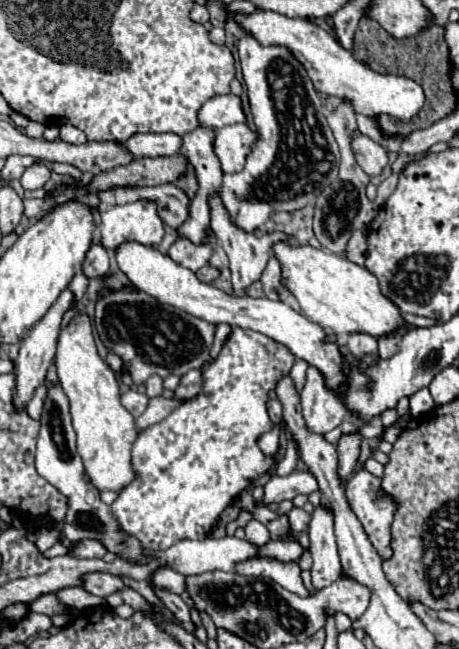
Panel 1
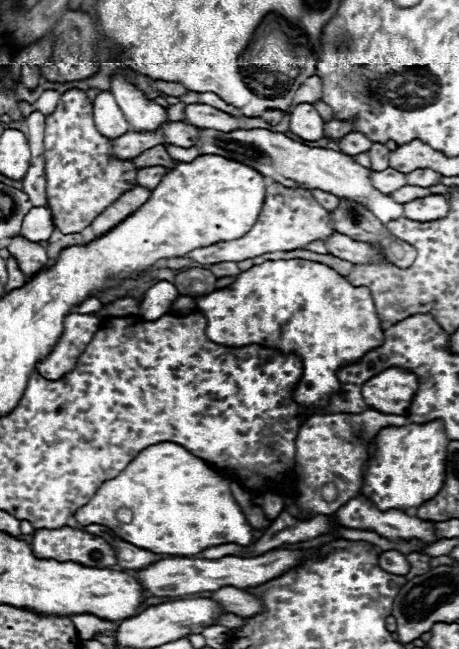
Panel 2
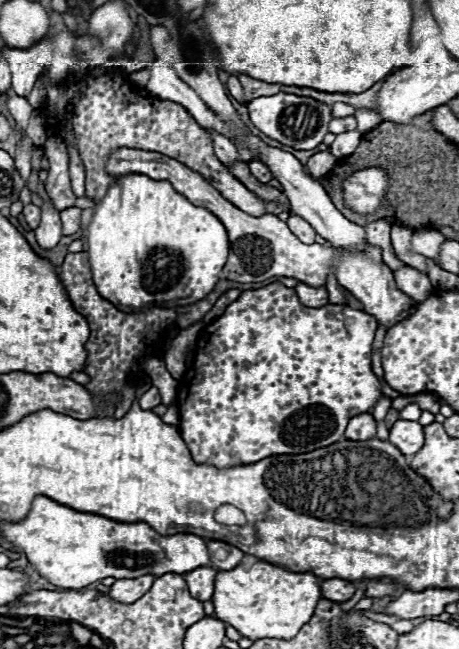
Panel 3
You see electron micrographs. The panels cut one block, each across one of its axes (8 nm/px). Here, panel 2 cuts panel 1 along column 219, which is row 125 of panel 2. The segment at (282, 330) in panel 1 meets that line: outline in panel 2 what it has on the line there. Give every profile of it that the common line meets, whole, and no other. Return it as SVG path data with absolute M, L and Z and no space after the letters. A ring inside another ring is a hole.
M298 104L290 112L290 132L302 140L320 140L324 136L324 120L312 104Z

